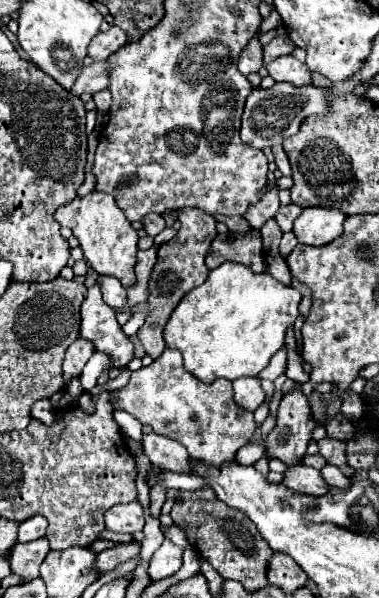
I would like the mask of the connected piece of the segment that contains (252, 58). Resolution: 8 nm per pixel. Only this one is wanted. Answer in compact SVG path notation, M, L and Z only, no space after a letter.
M258 38L250 40L248 46L240 52L238 58L238 70L248 76L250 72L258 72L262 68L262 44Z

